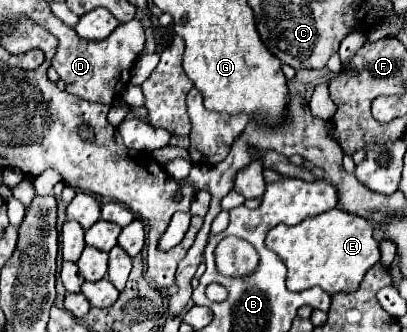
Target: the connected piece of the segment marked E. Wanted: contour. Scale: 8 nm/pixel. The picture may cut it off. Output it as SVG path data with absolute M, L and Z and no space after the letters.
M333 209L307 217L293 227L277 225L269 231L265 243L287 265L287 289L303 291L319 285L329 295L335 295L339 291L355 291L365 273L379 261L381 253L373 231L375 225L371 221L343 209Z

